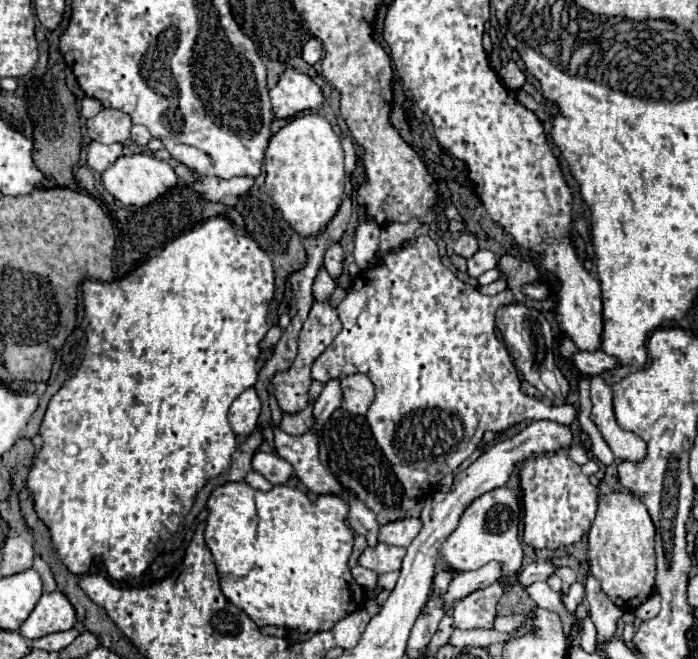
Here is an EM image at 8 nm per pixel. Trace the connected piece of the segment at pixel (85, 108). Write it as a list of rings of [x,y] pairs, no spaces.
[[[84,96],[84,100],[82,100],[82,116],[84,116],[84,118],[96,116],[100,110],[102,110],[102,104],[100,104],[96,98]]]

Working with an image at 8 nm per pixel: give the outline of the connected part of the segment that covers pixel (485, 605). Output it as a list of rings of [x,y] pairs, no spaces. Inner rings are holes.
[[[496,582],[484,590],[476,590],[458,600],[452,608],[456,628],[494,628],[494,612],[500,596],[504,594],[504,582]]]

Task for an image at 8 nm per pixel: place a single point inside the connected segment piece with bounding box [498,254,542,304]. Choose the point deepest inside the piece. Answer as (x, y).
(516, 272)

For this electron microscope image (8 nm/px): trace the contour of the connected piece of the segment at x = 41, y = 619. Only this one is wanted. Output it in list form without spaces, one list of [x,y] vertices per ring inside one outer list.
[[[56,590],[52,594],[44,594],[26,622],[18,628],[18,634],[26,640],[38,640],[46,634],[70,630],[76,626],[76,612],[68,598]]]

